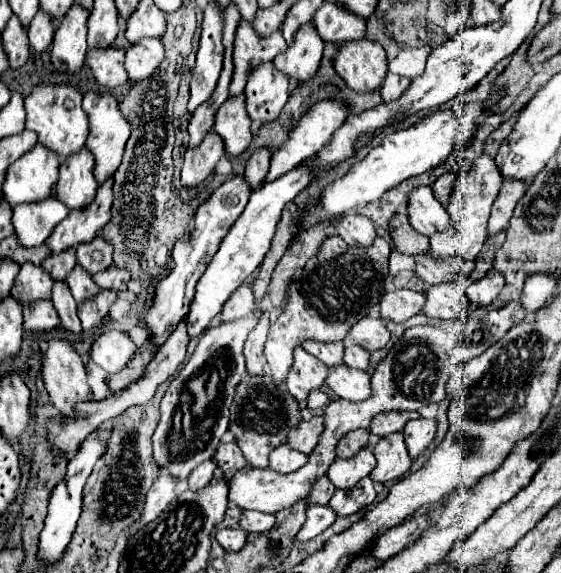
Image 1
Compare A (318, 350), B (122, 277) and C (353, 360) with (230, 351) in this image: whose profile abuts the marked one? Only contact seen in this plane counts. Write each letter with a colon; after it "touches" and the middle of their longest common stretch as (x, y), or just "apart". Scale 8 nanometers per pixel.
A: apart
B: apart
C: apart

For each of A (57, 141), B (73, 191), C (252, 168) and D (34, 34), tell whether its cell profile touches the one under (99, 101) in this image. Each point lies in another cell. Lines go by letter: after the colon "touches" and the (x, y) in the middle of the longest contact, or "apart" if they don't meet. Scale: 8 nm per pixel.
A: touches (86, 119)
B: touches (92, 166)
C: apart
D: apart

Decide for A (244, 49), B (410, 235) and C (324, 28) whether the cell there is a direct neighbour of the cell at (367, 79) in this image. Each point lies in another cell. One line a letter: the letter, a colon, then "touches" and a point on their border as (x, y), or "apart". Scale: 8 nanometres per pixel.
A: apart
B: apart
C: touches (351, 41)

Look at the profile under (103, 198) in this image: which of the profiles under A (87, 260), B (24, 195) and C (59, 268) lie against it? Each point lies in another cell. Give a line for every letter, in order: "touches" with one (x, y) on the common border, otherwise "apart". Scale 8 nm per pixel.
A: touches (88, 242)
B: apart
C: touches (63, 251)

